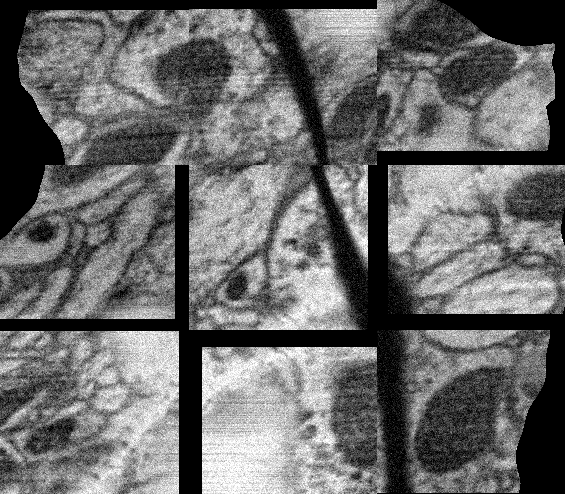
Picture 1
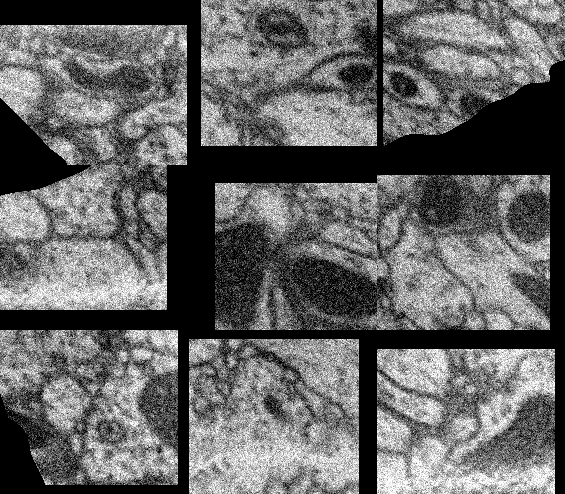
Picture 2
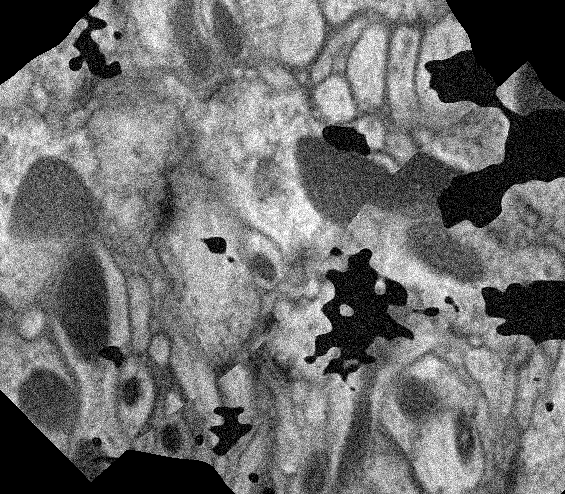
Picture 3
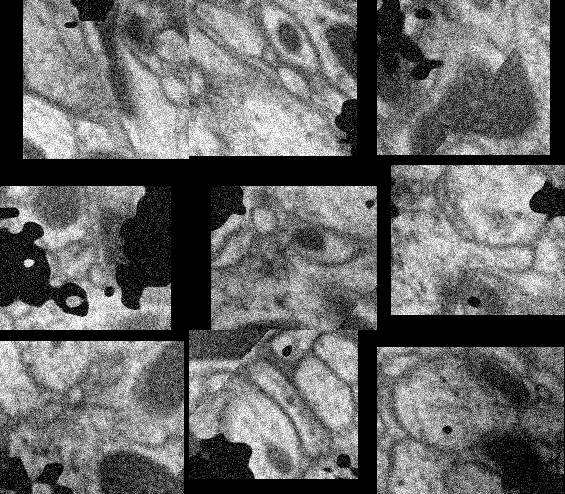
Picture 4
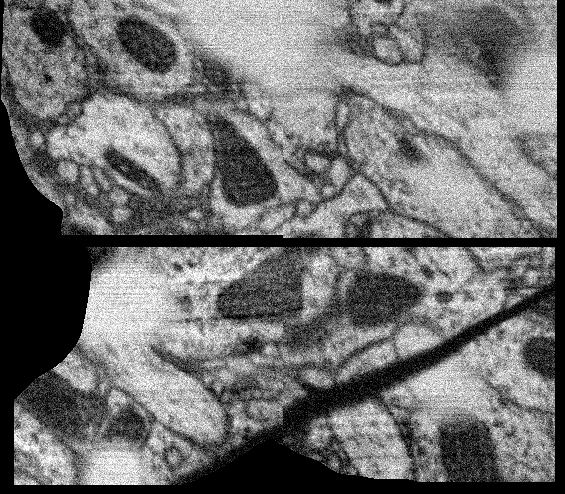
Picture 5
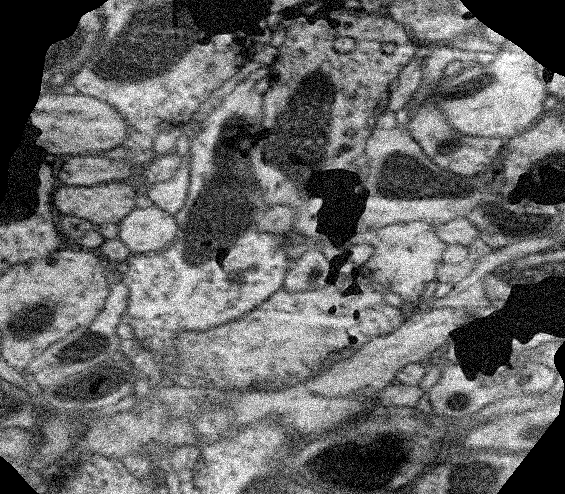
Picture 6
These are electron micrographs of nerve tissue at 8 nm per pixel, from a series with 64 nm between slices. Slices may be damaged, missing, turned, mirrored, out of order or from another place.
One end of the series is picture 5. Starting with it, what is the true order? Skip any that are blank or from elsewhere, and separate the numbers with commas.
5, 6, 1, 3, 2, 4

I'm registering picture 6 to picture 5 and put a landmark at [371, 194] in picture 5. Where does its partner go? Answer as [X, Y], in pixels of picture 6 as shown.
[303, 279]

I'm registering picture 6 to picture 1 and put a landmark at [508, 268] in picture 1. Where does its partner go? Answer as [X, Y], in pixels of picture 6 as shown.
[61, 149]

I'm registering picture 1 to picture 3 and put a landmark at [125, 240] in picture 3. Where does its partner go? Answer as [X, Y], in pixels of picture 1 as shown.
[194, 161]

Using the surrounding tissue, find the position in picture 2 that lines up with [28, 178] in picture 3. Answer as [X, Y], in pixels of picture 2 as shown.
[149, 418]

